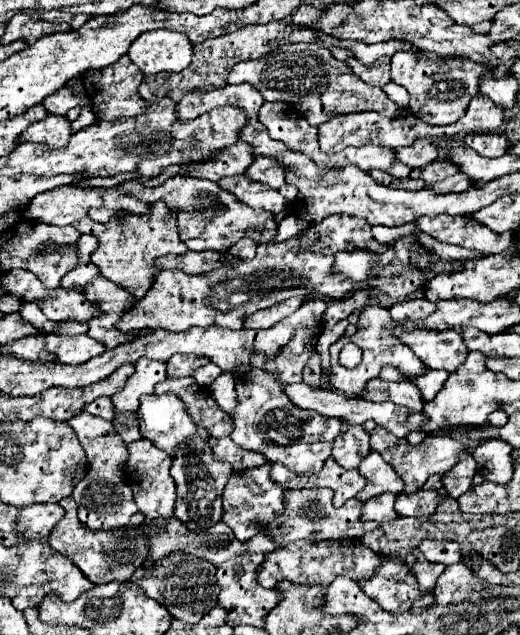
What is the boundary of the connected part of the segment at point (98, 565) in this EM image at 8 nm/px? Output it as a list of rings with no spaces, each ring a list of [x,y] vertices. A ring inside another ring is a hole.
[[[65,497],[59,503],[65,509],[65,517],[55,525],[51,537],[65,537],[65,551],[71,557],[71,561],[95,583],[109,583],[109,581],[125,581],[137,565],[143,565],[145,553],[141,549],[141,537],[139,533],[127,533],[127,529],[113,529],[113,531],[101,531],[101,533],[85,533],[81,529],[81,523],[77,523],[77,505],[73,497]]]

